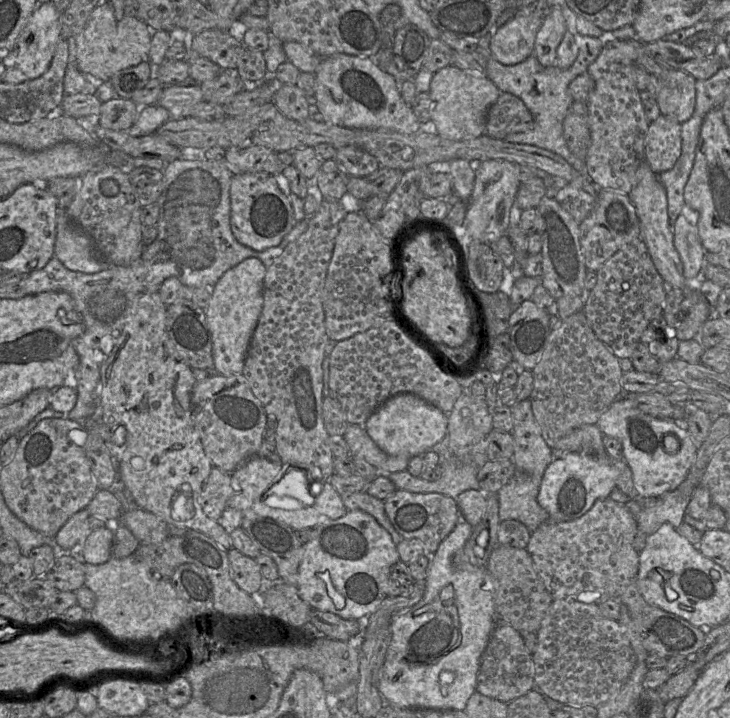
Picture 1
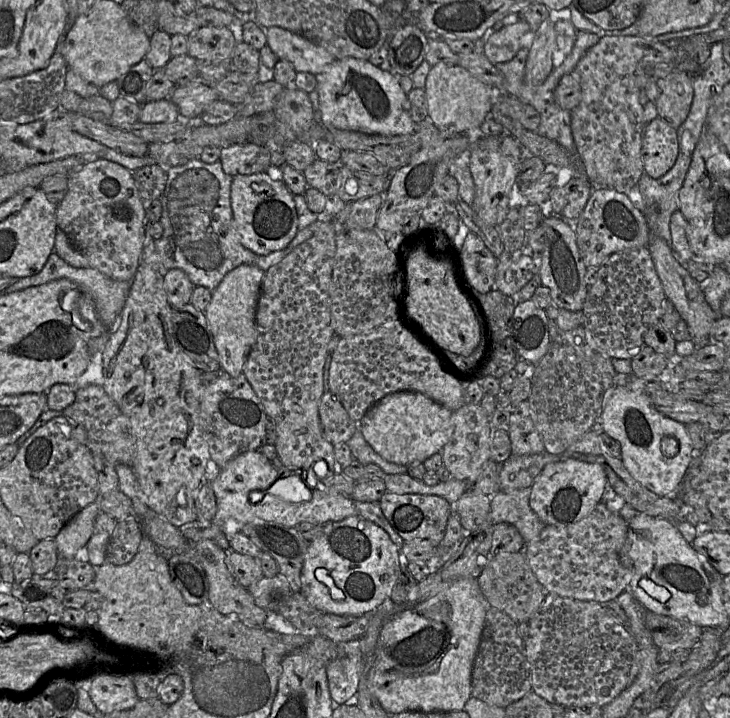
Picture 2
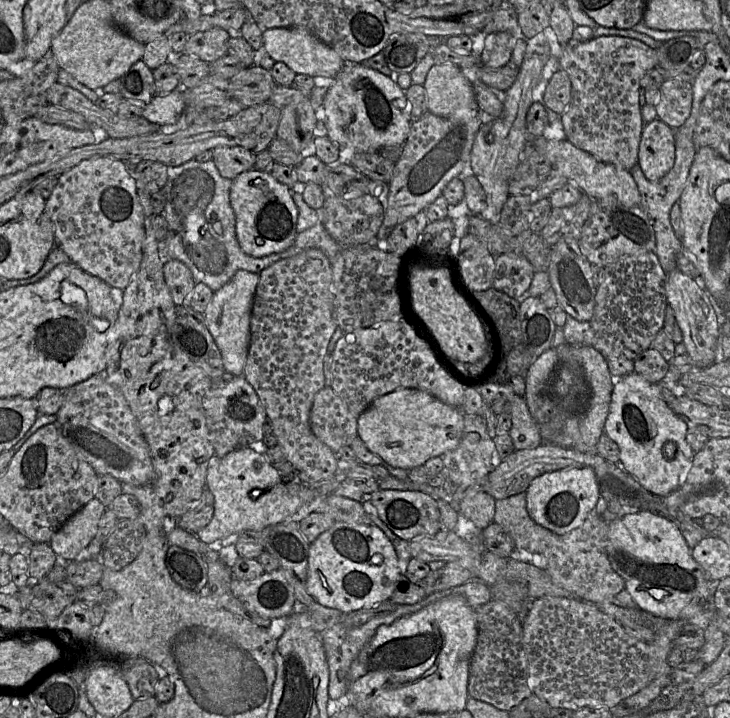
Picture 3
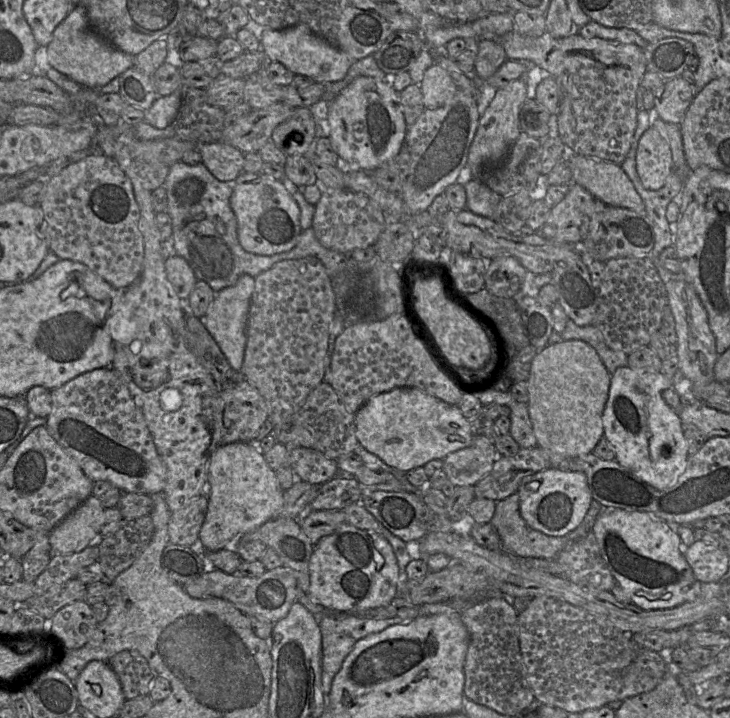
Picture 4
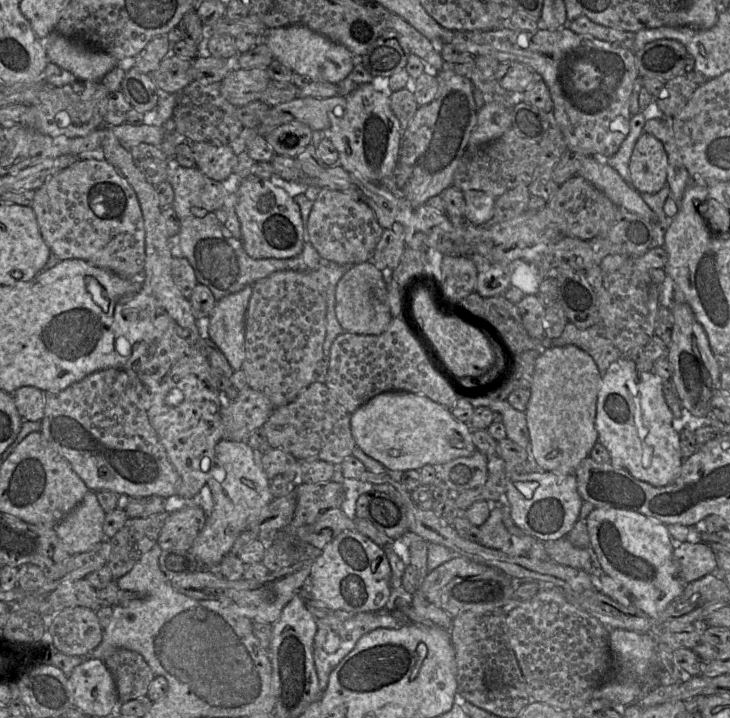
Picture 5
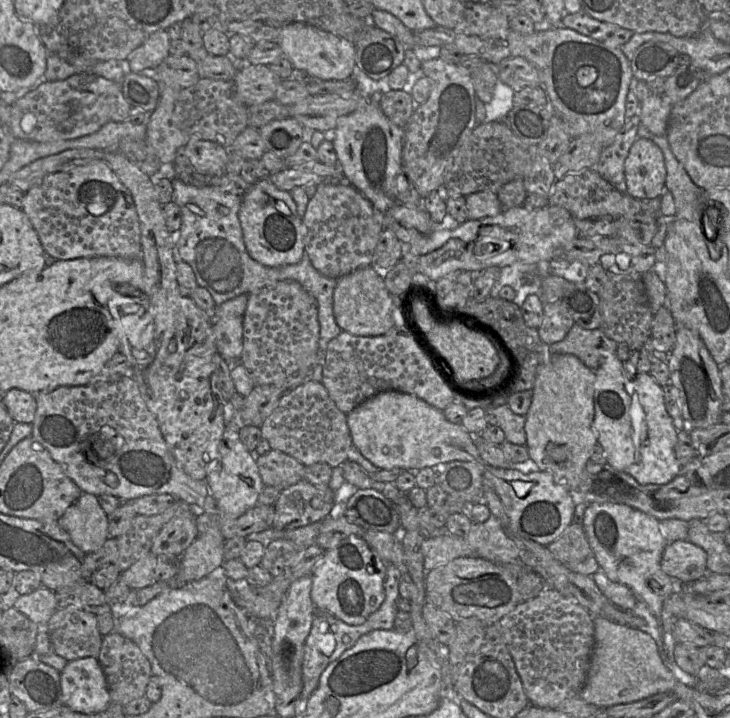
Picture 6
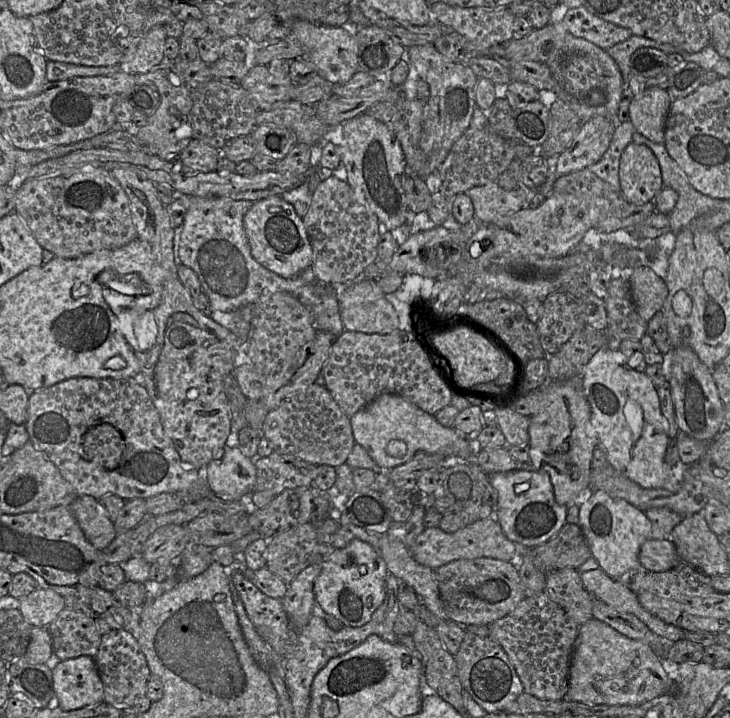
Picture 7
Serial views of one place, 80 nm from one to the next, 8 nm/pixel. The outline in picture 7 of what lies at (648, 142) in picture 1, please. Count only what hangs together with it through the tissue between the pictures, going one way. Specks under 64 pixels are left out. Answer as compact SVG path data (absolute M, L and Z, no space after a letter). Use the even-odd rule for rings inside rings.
M630 144L619 163L620 193L636 205L655 200L664 187L656 155L639 144Z

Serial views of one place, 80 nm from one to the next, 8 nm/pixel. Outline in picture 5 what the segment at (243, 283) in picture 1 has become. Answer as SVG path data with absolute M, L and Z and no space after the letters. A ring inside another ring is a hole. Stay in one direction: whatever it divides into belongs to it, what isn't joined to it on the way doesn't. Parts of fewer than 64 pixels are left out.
M252 285L216 302L208 319L199 319L200 333L207 336L225 355L232 369L242 369L245 357L245 320Z

